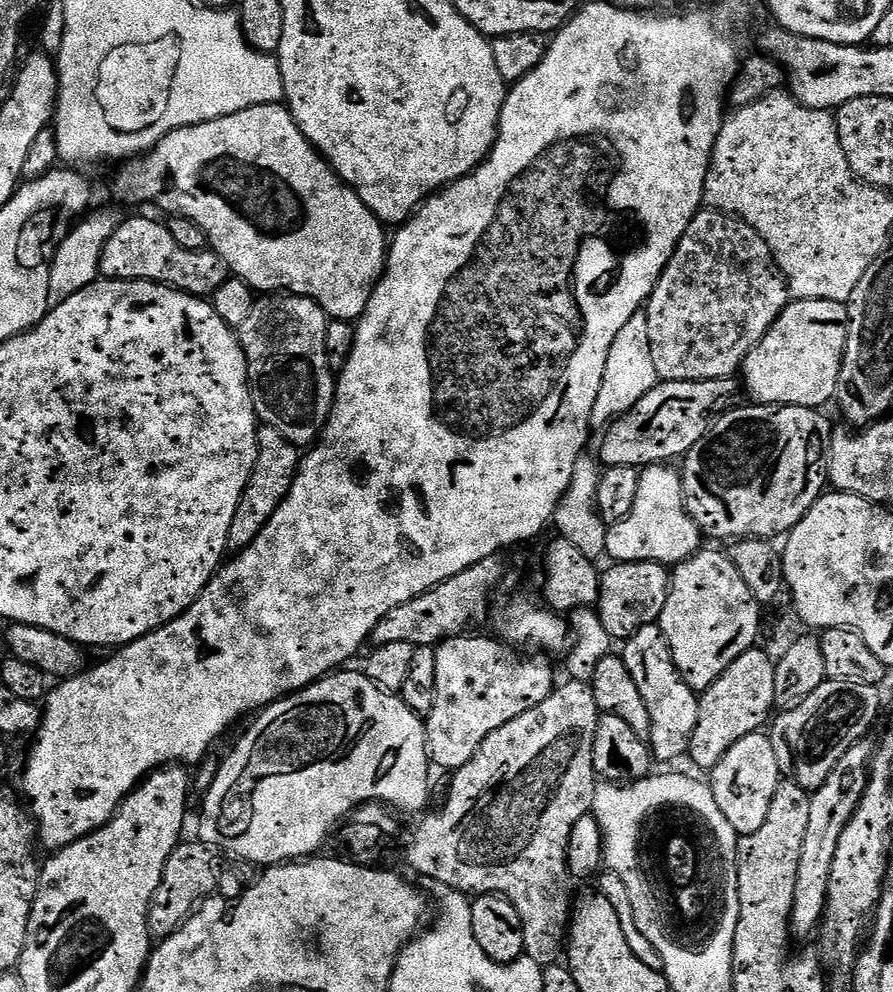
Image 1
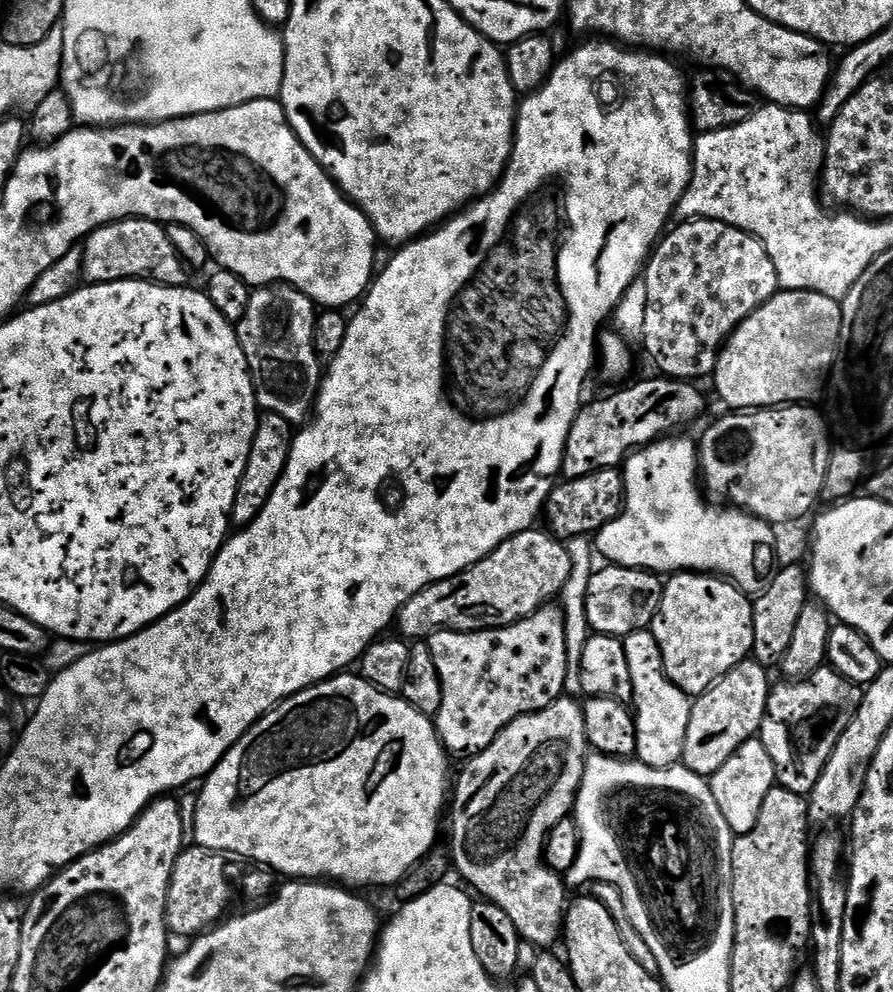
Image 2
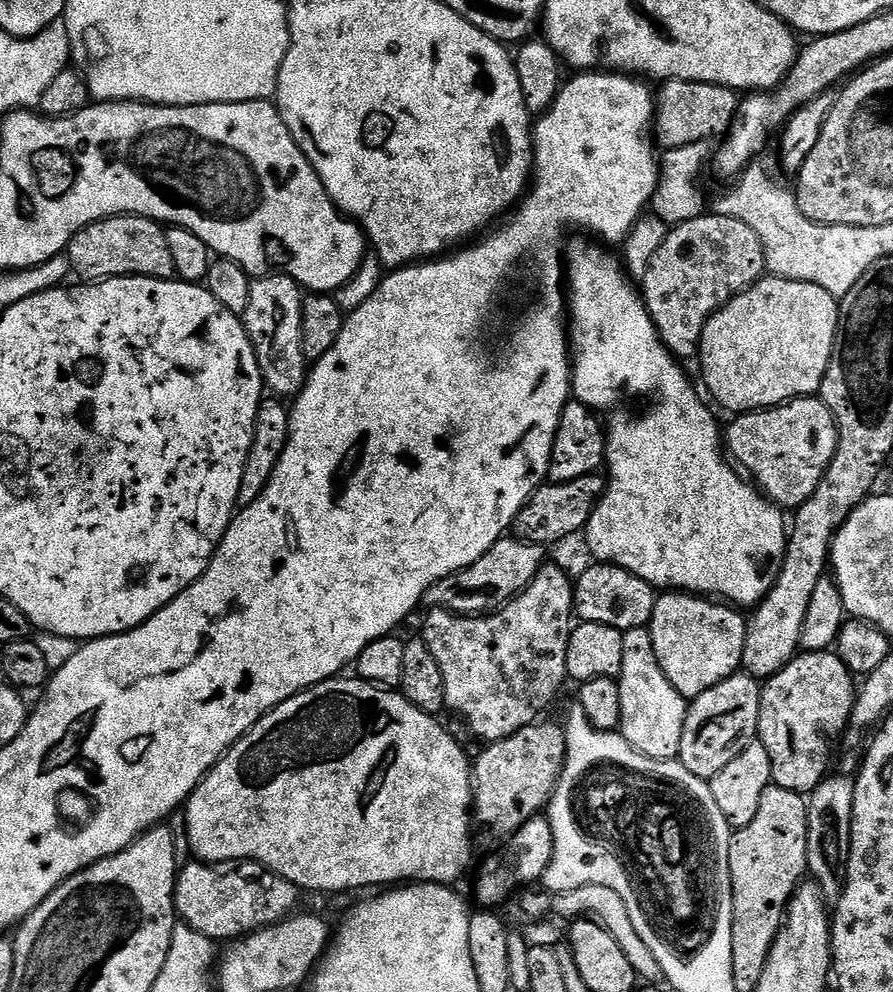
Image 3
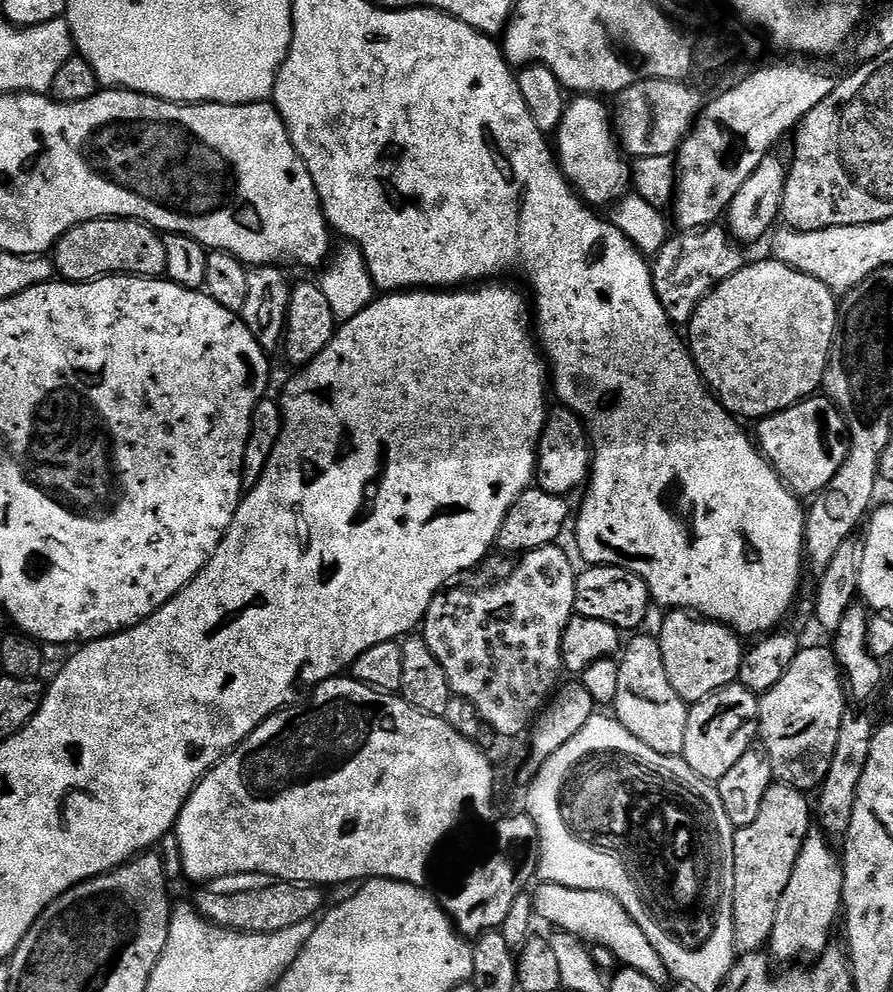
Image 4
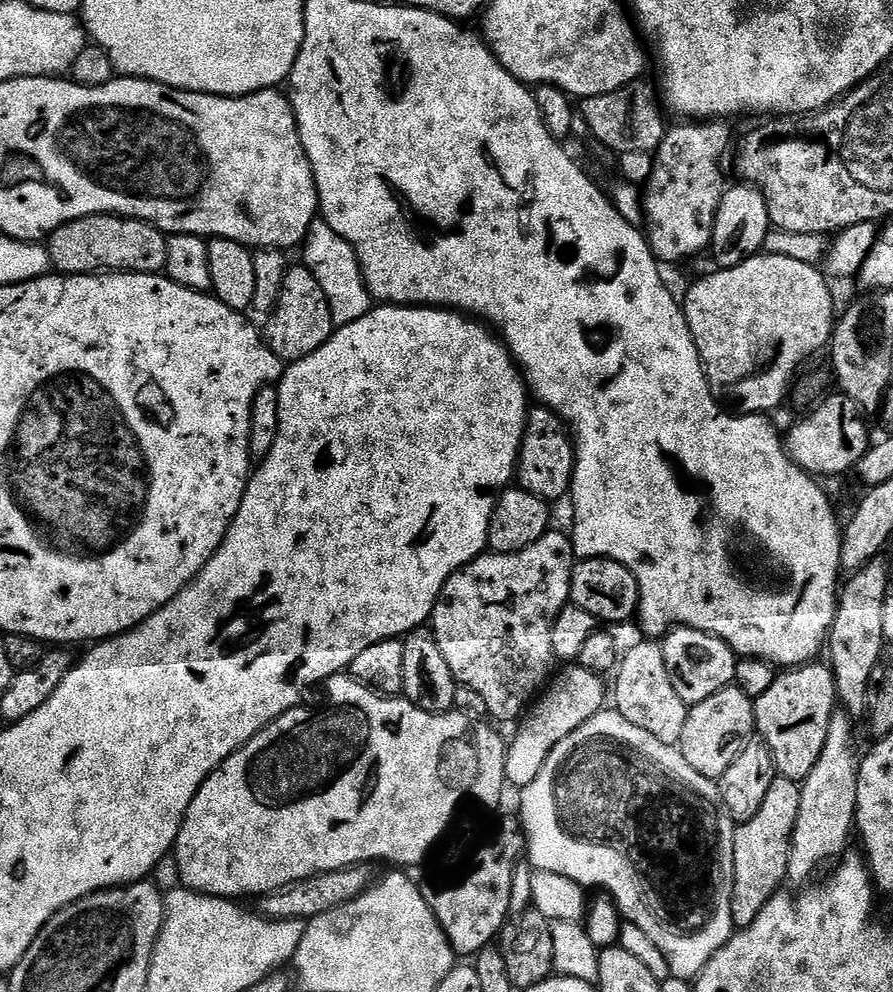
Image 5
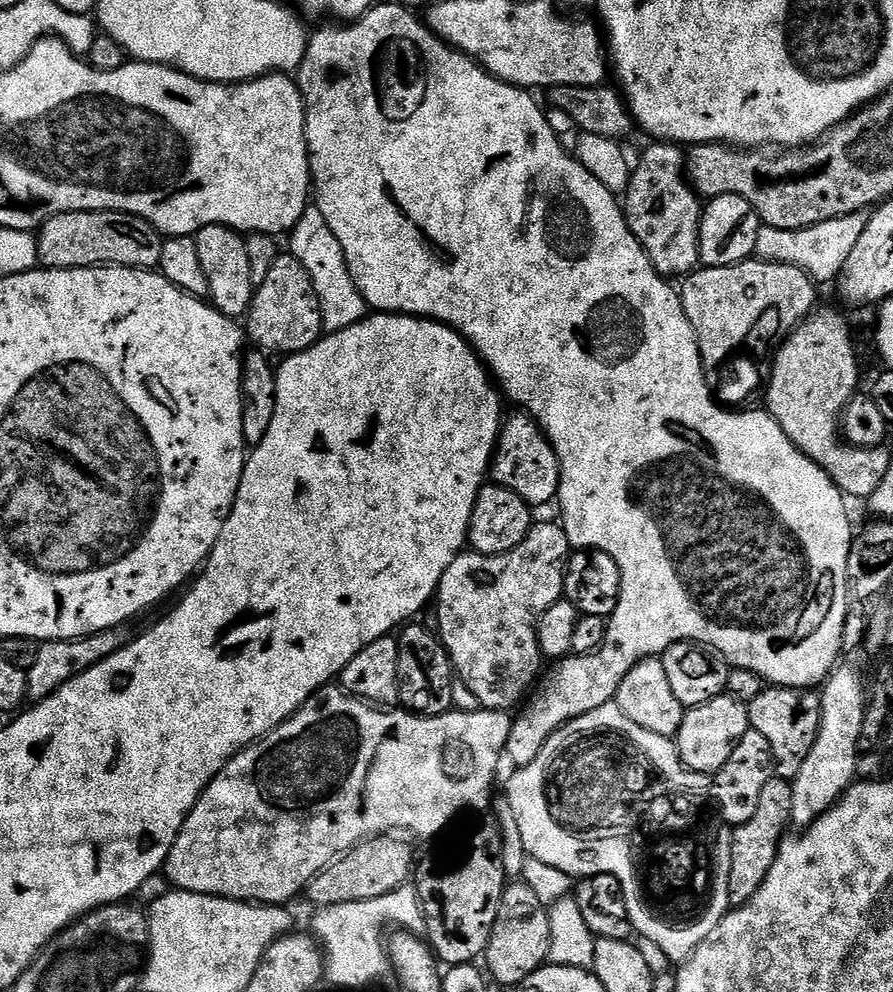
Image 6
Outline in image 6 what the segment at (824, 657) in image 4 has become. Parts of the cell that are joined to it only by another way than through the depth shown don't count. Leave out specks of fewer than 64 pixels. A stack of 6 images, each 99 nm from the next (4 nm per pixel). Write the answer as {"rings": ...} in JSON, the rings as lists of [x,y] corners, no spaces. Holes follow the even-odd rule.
{"rings":[[[765,687],[754,702],[747,704],[748,722],[770,742],[776,759],[775,775],[781,780],[792,781],[798,774],[802,762],[814,746],[820,729],[820,692],[798,688]]]}

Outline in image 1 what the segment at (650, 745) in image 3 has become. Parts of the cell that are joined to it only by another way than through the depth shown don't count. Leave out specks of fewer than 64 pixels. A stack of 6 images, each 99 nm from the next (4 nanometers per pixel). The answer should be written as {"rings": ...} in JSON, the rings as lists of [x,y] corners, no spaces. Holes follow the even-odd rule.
{"rings":[[[659,623],[647,624],[636,631],[623,645],[622,655],[626,662],[626,670],[634,677],[638,691],[642,694],[642,702],[646,702],[646,710],[650,714],[650,734],[647,743],[657,761],[676,760],[687,757],[690,738],[694,734],[694,726],[698,722],[698,706],[700,697],[686,682],[682,682],[682,674],[674,666],[674,658],[670,654],[670,646],[662,634]]]}

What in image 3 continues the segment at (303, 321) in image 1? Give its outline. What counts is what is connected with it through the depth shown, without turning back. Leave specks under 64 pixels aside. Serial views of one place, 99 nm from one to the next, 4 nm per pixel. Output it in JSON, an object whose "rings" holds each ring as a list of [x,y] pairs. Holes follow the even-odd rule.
{"rings":[[[279,274],[253,279],[250,306],[246,306],[242,319],[254,345],[265,389],[273,397],[295,398],[304,388],[310,364],[304,358],[303,313],[302,289],[295,280]]]}

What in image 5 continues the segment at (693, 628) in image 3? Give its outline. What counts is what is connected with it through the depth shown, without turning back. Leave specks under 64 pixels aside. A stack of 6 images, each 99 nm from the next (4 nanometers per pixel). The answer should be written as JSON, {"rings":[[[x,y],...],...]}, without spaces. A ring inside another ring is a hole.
{"rings":[[[685,628],[672,629],[663,637],[664,657],[666,658],[666,674],[670,674],[670,682],[678,698],[686,705],[706,702],[710,694],[718,694],[718,690],[729,687],[736,679],[737,655],[732,647],[722,638],[706,634],[702,630]]]}

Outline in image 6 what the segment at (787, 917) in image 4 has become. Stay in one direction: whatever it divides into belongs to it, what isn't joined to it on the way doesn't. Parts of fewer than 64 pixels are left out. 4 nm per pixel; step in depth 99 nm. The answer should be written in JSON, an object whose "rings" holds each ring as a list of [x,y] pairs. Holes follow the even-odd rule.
{"rings":[[[837,667],[824,681],[820,692],[820,729],[818,738],[802,762],[798,774],[790,781],[794,802],[792,824],[803,830],[826,814],[852,787],[857,779],[856,764],[860,761],[862,718],[868,705],[866,680],[856,668]]]}

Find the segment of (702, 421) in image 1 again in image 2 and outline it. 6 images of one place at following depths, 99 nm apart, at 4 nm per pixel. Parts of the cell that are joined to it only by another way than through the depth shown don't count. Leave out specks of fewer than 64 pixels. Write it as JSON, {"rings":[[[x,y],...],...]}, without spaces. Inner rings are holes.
{"rings":[[[659,378],[640,380],[605,400],[592,400],[581,407],[570,426],[566,450],[562,458],[564,480],[594,474],[598,470],[620,468],[624,461],[647,444],[675,433],[683,424],[692,424],[704,408],[704,396],[695,383],[686,380]]]}

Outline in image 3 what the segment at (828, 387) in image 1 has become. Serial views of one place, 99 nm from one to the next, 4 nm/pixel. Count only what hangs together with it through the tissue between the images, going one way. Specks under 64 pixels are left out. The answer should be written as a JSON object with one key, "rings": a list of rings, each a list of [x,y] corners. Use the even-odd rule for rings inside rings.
{"rings":[[[765,275],[757,284],[752,284],[728,304],[723,304],[702,330],[698,361],[704,384],[708,387],[707,395],[712,395],[731,414],[779,408],[790,400],[815,397],[832,357],[839,321],[840,305],[837,297],[822,290],[822,286]]]}

